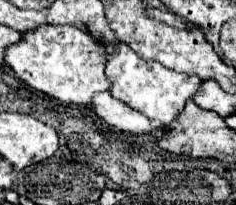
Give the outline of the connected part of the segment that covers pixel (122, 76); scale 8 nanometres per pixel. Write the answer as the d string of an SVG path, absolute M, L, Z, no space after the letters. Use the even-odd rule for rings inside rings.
M118 44L110 48L106 62L106 76L112 80L110 94L134 110L144 112L158 126L170 126L178 120L178 114L184 110L184 104L200 92L202 80L198 76L186 76L174 70L164 68L160 62L140 58L128 44Z

